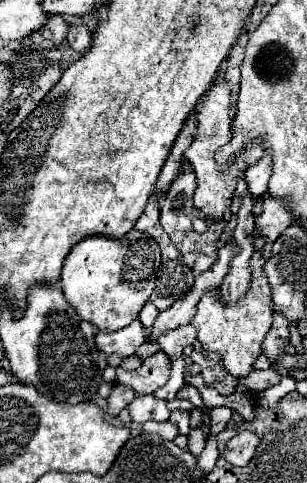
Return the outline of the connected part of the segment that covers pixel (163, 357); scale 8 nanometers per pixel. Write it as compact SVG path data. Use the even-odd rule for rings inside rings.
M155 352L149 358L143 360L143 364L137 370L125 370L117 368L117 384L129 386L135 390L135 394L153 394L159 386L165 386L169 380L169 368L171 360L165 352Z

